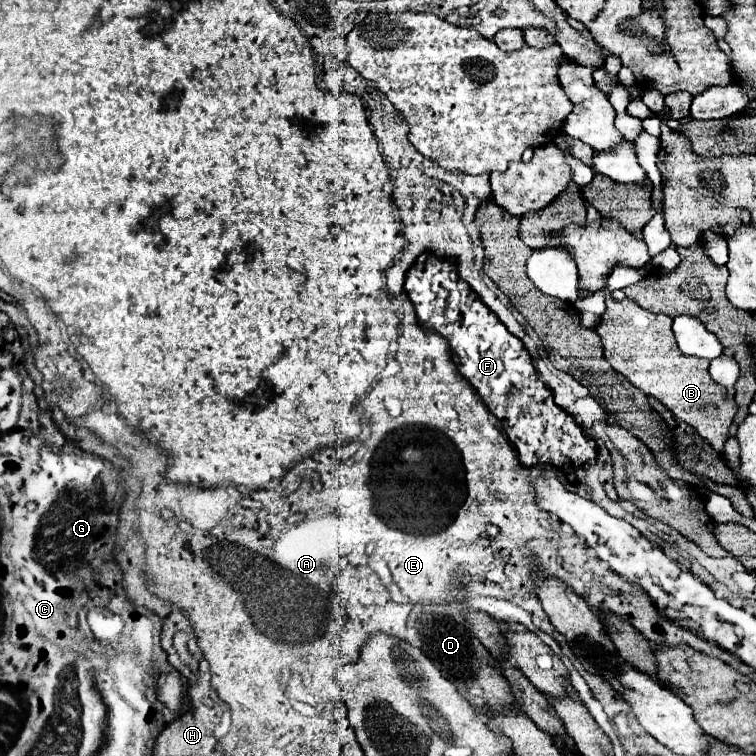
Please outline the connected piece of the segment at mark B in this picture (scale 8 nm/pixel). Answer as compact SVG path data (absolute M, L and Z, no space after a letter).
M607 295L605 303L607 309L601 315L601 323L595 331L601 337L609 365L625 375L645 395L659 399L669 411L673 411L675 417L689 423L713 445L717 453L721 453L725 441L729 439L729 427L737 413L737 405L727 389L711 379L709 361L683 355L677 349L671 331L671 317L645 311L631 299L615 301L611 295Z

